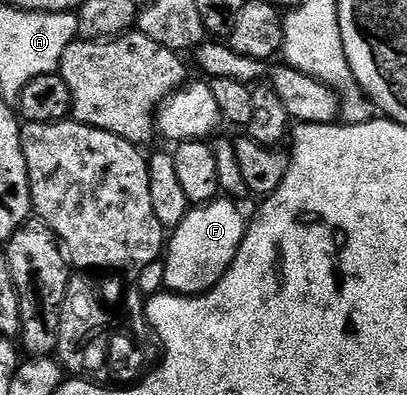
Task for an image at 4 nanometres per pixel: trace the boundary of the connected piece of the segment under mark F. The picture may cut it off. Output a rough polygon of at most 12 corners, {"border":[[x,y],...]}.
{"border":[[231,199],[191,208],[165,245],[163,289],[209,292],[235,261]]}

